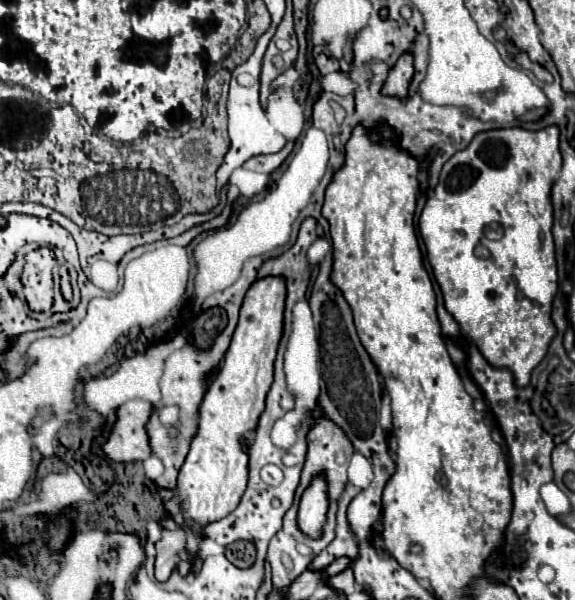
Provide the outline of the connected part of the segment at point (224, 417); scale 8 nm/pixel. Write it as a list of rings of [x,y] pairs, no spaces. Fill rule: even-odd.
[[[262,277],[252,283],[248,289],[248,295],[244,297],[240,319],[232,337],[232,343],[226,351],[224,365],[216,373],[210,389],[204,395],[204,401],[200,405],[200,419],[198,419],[198,431],[196,437],[190,443],[190,451],[186,455],[186,461],[178,475],[178,501],[184,517],[192,517],[192,521],[184,521],[182,527],[176,531],[162,531],[162,539],[156,543],[156,579],[166,581],[172,573],[172,569],[178,563],[178,549],[186,549],[186,535],[194,529],[204,527],[210,521],[218,521],[226,517],[230,511],[234,511],[246,491],[248,483],[248,433],[258,427],[258,419],[266,407],[266,395],[272,385],[272,365],[276,359],[278,343],[282,337],[284,327],[284,307],[286,307],[286,279],[284,277]]]

